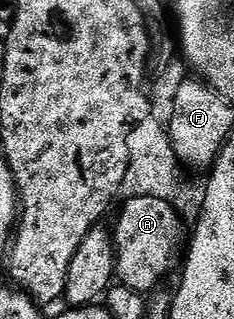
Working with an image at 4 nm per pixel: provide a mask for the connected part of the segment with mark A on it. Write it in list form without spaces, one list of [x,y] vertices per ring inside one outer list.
[[[133,196],[132,198],[126,198],[124,200],[125,208],[121,211],[121,216],[117,219],[117,231],[115,227],[115,243],[116,243],[116,253],[117,253],[117,269],[115,272],[116,278],[120,280],[122,284],[126,287],[130,287],[132,291],[139,291],[142,293],[150,293],[157,288],[161,287],[162,284],[166,282],[165,278],[169,275],[169,270],[173,267],[173,262],[177,259],[177,250],[182,250],[183,241],[181,245],[181,215],[176,211],[174,204],[170,202],[168,199],[160,199],[159,197],[151,197],[151,196]]]

